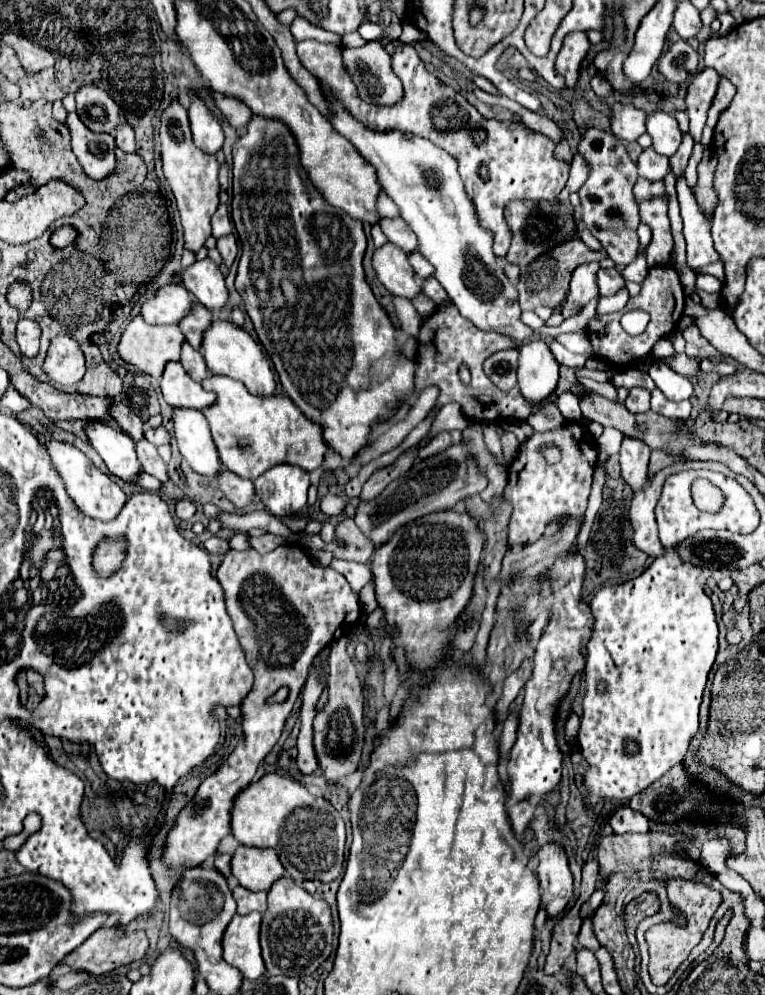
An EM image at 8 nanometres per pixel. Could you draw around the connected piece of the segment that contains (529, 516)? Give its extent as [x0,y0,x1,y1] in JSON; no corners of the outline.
[504,423,598,547]

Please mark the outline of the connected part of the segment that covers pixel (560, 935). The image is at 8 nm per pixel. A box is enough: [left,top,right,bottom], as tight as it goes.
[546,865,596,975]

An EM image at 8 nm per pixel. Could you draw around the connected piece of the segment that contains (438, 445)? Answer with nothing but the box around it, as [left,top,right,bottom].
[416,431,462,461]

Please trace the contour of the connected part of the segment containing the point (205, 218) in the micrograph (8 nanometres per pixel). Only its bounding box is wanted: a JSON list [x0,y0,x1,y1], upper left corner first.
[160,99,220,251]

